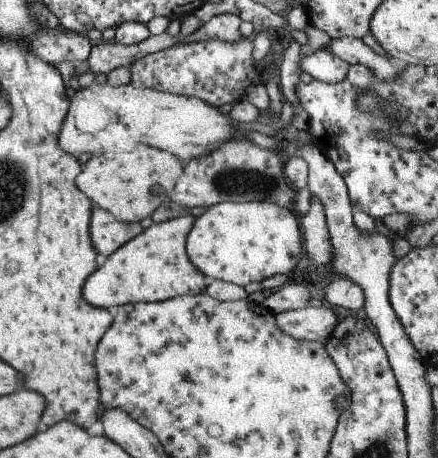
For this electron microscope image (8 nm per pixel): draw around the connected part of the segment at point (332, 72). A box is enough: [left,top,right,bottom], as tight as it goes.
[300,49,350,84]

